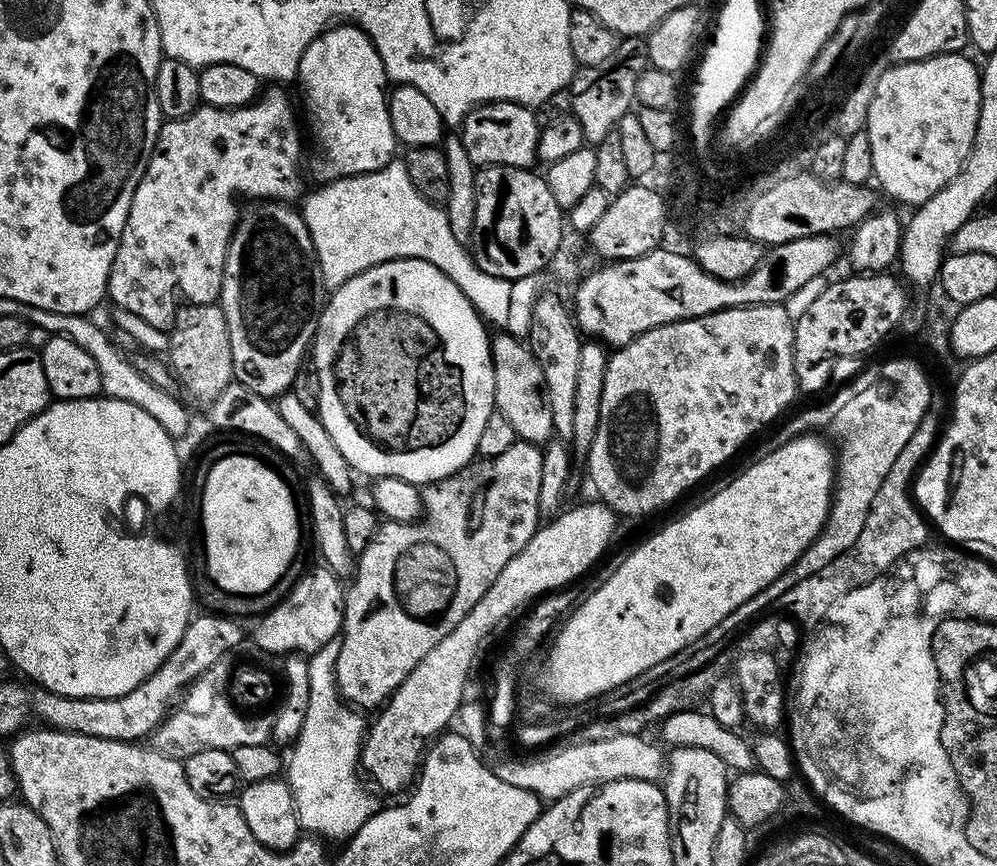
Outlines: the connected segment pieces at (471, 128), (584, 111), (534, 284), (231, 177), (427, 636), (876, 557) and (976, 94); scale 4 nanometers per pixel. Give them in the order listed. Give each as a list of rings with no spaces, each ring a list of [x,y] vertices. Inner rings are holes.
[[[491,100],[489,104],[479,104],[469,110],[463,124],[459,125],[458,135],[474,165],[505,164],[511,168],[532,168],[538,160],[536,151],[541,127],[529,105]]]
[[[626,36],[621,39],[618,50],[614,50],[614,55],[606,58],[606,62],[593,68],[579,69],[578,79],[570,88],[572,116],[578,118],[578,126],[582,126],[582,134],[589,145],[595,146],[603,142],[616,130],[624,115],[633,111],[636,104],[638,74],[642,74],[642,70],[649,66],[647,43],[641,37]]]
[[[392,159],[382,170],[341,176],[319,186],[317,192],[309,191],[303,197],[302,215],[320,263],[320,279],[329,289],[335,290],[360,272],[388,260],[425,260],[453,280],[476,307],[481,320],[497,324],[497,329],[507,329],[513,336],[527,337],[532,306],[542,291],[541,277],[511,281],[486,274],[476,265],[473,253],[454,238],[447,211],[418,194],[410,174],[406,174],[403,159]]]
[[[265,87],[251,104],[241,108],[215,108],[204,104],[193,110],[186,118],[164,120],[161,123],[156,145],[150,154],[150,162],[138,182],[138,190],[134,190],[134,198],[130,202],[130,214],[126,214],[126,226],[122,226],[122,238],[118,242],[118,254],[114,254],[114,266],[110,266],[106,296],[109,301],[113,300],[116,308],[126,310],[130,314],[138,314],[142,322],[150,322],[150,326],[155,328],[171,329],[174,324],[174,313],[181,301],[188,304],[211,304],[219,297],[226,254],[232,241],[232,234],[236,231],[236,223],[242,215],[240,196],[245,196],[248,202],[296,202],[305,195],[304,176],[300,173],[300,155],[304,152],[304,144],[300,141],[300,124],[296,121],[291,98],[280,88],[283,87]]]
[[[517,442],[511,444],[506,451],[497,456],[473,459],[471,464],[459,468],[454,474],[423,485],[422,515],[419,520],[400,522],[385,519],[377,527],[371,542],[358,554],[358,563],[354,568],[356,581],[353,582],[352,589],[350,587],[347,589],[344,601],[344,626],[342,635],[339,637],[340,650],[336,663],[336,685],[340,695],[347,703],[360,710],[365,710],[364,708],[379,709],[396,691],[397,686],[407,678],[410,670],[414,670],[414,666],[418,666],[418,662],[422,662],[422,658],[426,658],[426,654],[430,654],[430,650],[434,650],[434,646],[438,646],[438,642],[442,642],[442,638],[446,638],[446,634],[450,634],[450,630],[454,630],[454,626],[458,626],[458,622],[462,622],[462,618],[466,618],[466,614],[476,605],[478,598],[482,598],[482,594],[486,594],[486,590],[490,590],[491,584],[498,578],[502,568],[530,542],[531,536],[542,524],[540,487],[542,486],[543,457],[544,453],[537,445]]]
[[[929,414],[922,418],[918,430],[914,430],[910,442],[906,444],[902,454],[898,454],[898,459],[894,462],[894,466],[890,466],[890,474],[886,474],[882,486],[878,488],[878,494],[874,496],[874,502],[870,506],[870,514],[866,514],[866,526],[862,526],[862,534],[858,534],[858,539],[854,541],[854,546],[850,546],[841,556],[834,558],[834,562],[830,562],[830,566],[822,566],[822,570],[818,570],[813,576],[802,578],[802,582],[790,586],[790,590],[786,590],[786,594],[780,596],[778,601],[779,607],[784,607],[788,611],[785,613],[795,620],[797,625],[804,627],[805,624],[809,630],[819,628],[821,624],[825,623],[832,603],[838,598],[842,598],[844,593],[854,590],[863,584],[869,584],[871,580],[876,580],[879,576],[891,573],[908,553],[929,543],[928,528],[930,529],[930,524],[920,505],[914,499],[914,481],[938,439],[938,428],[936,432],[934,416]]]
[[[944,52],[925,60],[905,60],[889,66],[878,80],[870,102],[866,131],[872,151],[872,175],[888,196],[900,204],[925,204],[962,166],[974,142],[980,113],[980,72],[959,52]]]

